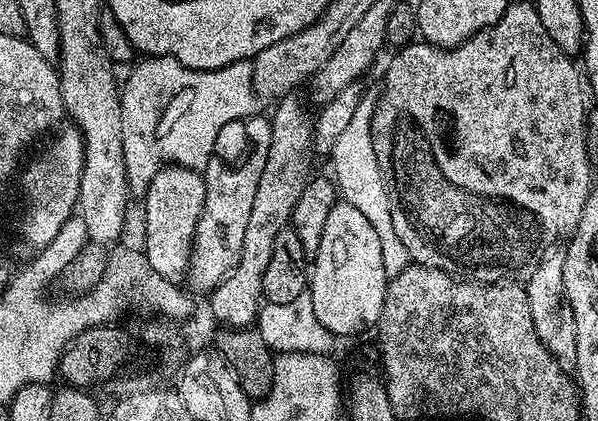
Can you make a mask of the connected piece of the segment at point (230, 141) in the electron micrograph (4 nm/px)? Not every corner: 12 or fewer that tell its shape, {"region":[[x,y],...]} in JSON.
{"region":[[274,130],[216,135],[185,284],[209,294],[240,260]]}

